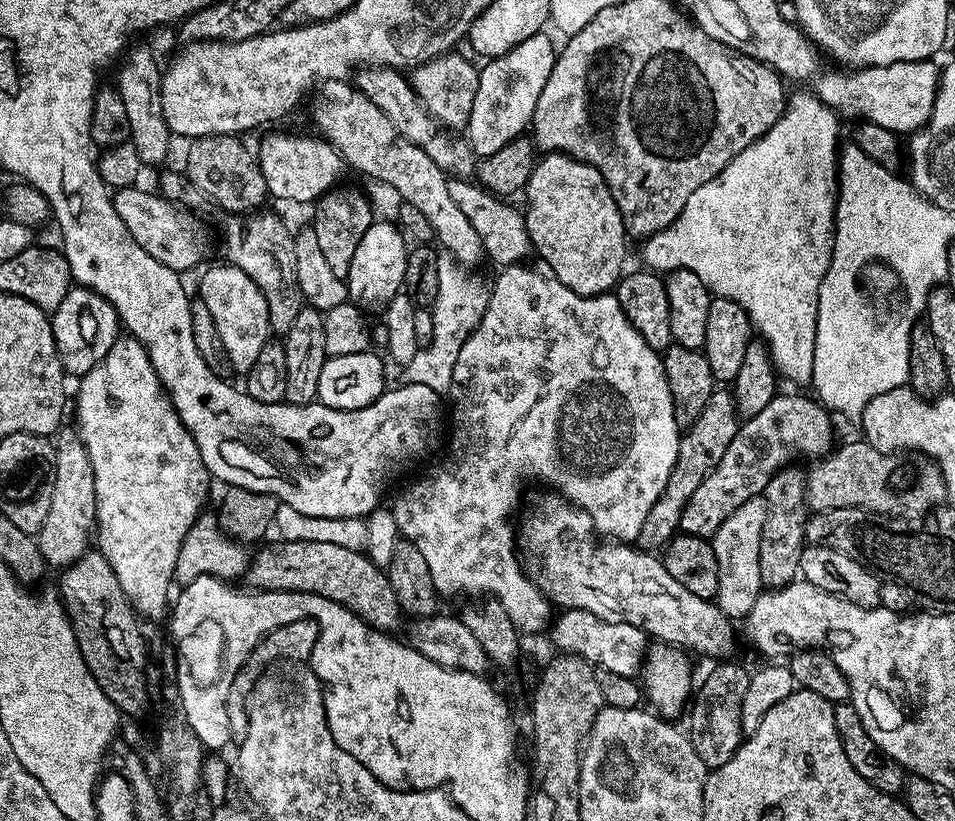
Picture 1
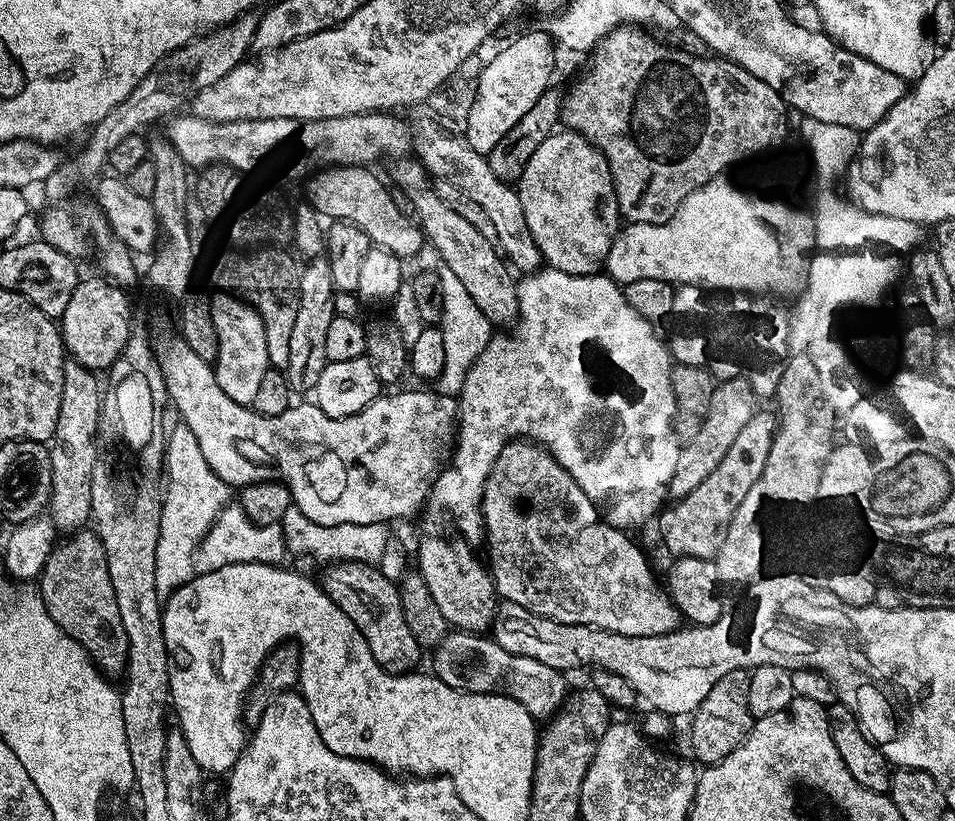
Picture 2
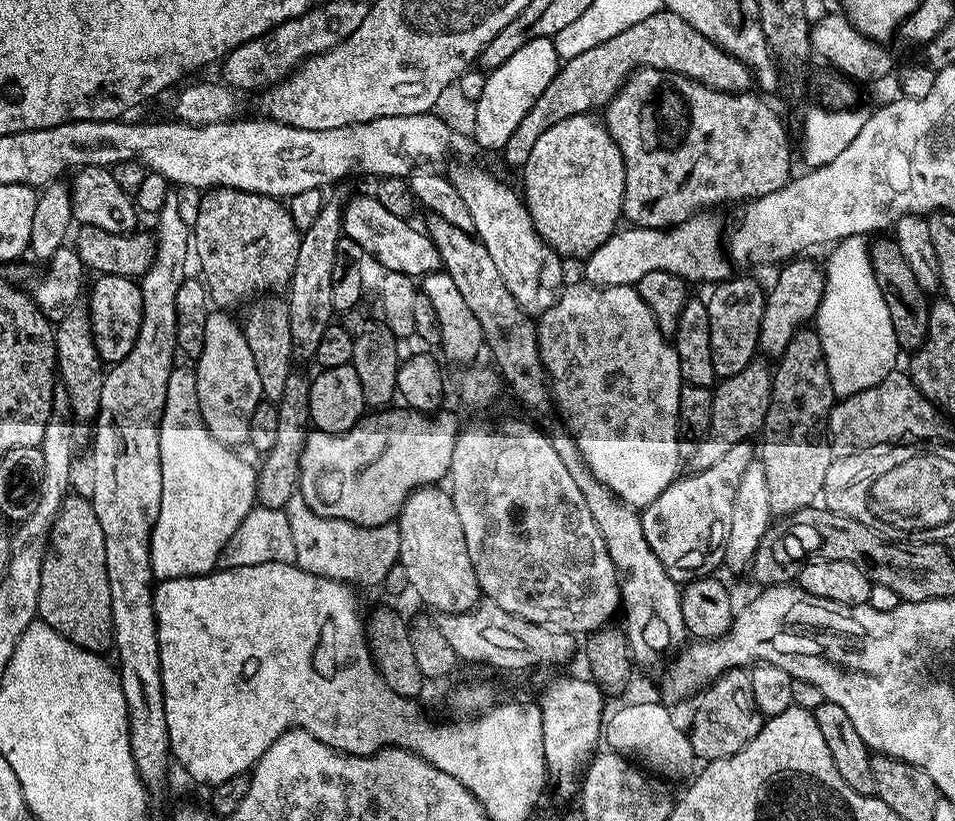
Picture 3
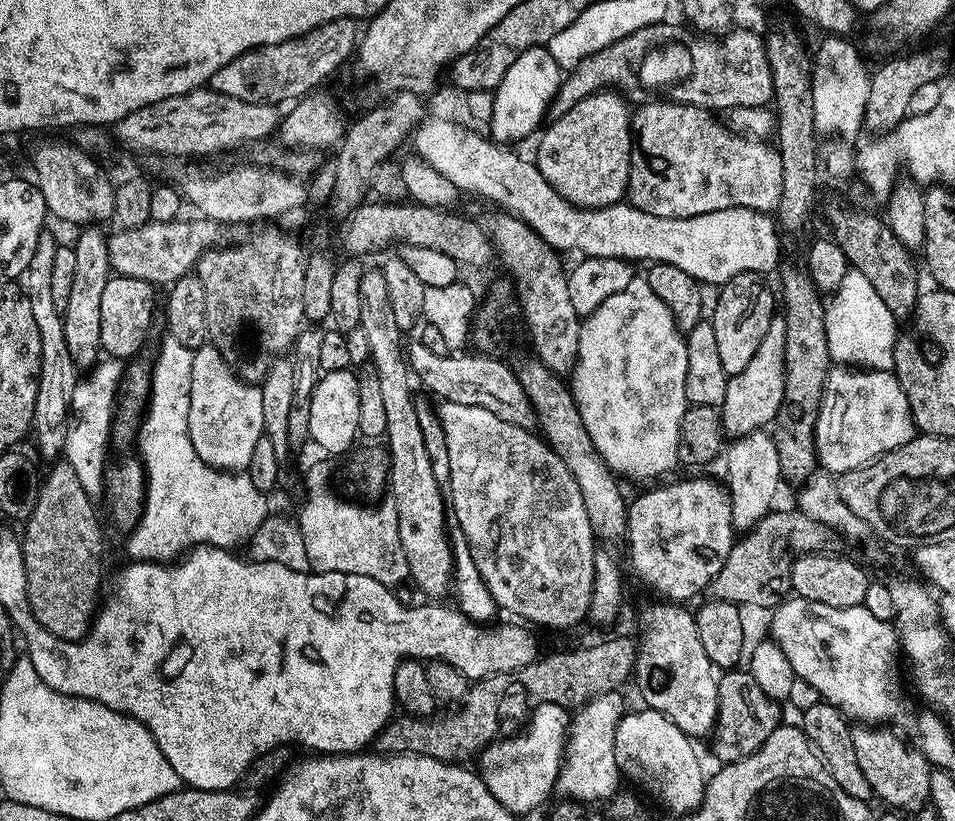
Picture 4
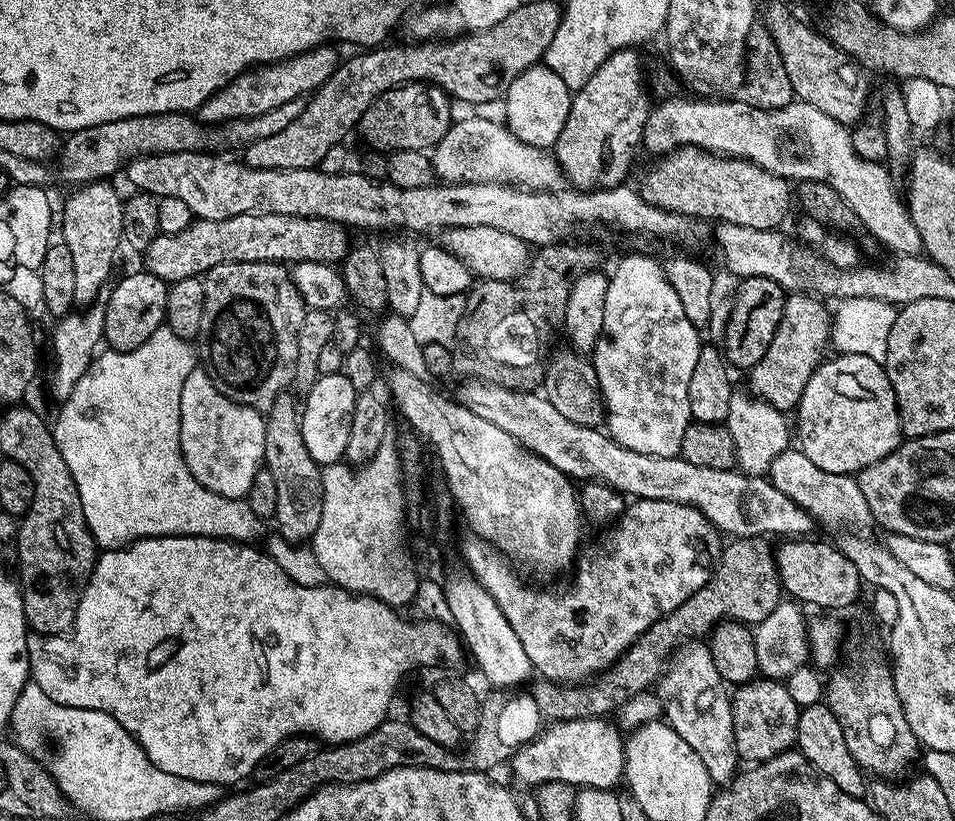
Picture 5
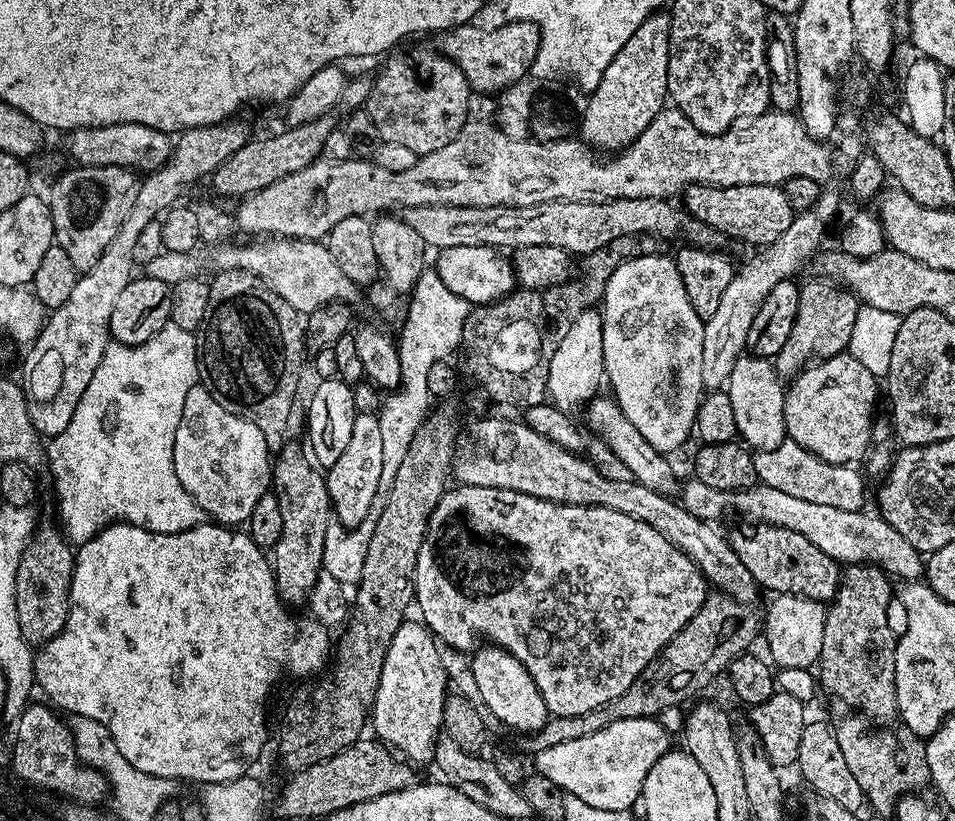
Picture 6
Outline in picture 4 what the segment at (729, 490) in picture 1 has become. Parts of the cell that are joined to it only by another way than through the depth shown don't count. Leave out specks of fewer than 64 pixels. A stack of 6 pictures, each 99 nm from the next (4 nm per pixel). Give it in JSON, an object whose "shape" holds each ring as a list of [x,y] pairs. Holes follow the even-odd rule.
{"shape":[[[700,476],[693,480],[680,480],[677,484],[666,484],[662,488],[652,488],[642,493],[633,504],[631,501],[627,505],[627,509],[626,545],[632,555],[632,568],[660,595],[657,597],[668,602],[688,602],[691,596],[698,595],[703,588],[705,591],[711,585],[722,570],[734,543],[732,498],[723,483],[715,484]]]}

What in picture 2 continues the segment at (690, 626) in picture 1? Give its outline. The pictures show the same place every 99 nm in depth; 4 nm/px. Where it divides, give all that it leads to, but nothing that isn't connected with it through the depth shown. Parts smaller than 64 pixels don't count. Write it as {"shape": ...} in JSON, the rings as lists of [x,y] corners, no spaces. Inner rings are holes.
{"shape":[[[517,438],[511,440],[504,447],[502,454],[496,459],[496,464],[492,467],[491,474],[488,476],[480,510],[484,517],[482,536],[485,541],[488,539],[488,556],[492,559],[492,564],[490,563],[492,581],[496,584],[496,595],[501,601],[517,604],[542,618],[550,618],[554,622],[588,624],[591,628],[601,628],[627,636],[662,636],[681,627],[680,611],[672,603],[672,598],[662,587],[661,581],[660,584],[656,581],[656,576],[652,573],[647,558],[644,557],[643,552],[636,545],[632,544],[628,538],[629,533],[605,522],[600,509],[592,503],[590,498],[586,498],[582,486],[578,486],[578,482],[574,482],[574,478],[570,478],[570,474],[566,474],[566,470],[562,470],[560,463],[542,445],[527,438]]]}

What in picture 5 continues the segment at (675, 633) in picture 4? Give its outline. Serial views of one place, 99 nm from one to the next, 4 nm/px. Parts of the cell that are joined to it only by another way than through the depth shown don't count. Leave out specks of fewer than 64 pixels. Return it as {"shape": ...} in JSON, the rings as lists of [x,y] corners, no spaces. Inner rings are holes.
{"shape":[[[704,642],[684,644],[671,657],[654,691],[664,707],[663,719],[702,758],[713,785],[731,785],[738,775],[732,698],[729,685],[718,674],[718,666],[714,666],[711,647]]]}

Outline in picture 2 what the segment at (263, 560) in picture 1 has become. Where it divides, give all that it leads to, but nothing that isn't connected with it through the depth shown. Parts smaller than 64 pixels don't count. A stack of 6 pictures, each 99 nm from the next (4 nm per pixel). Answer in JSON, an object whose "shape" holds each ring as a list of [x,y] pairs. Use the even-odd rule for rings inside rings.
{"shape":[[[332,562],[327,565],[324,577],[318,583],[324,593],[354,622],[359,639],[370,650],[374,662],[378,662],[388,672],[403,674],[413,671],[422,655],[420,643],[414,638],[402,614],[402,598],[397,581],[386,578],[379,567],[358,562]]]}

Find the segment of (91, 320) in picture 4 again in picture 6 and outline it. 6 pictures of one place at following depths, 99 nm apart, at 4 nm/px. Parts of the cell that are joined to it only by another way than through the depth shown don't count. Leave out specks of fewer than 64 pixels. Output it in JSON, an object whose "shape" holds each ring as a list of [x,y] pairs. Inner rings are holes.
{"shape":[[[72,166],[61,171],[57,176],[60,177],[53,182],[52,189],[46,192],[48,209],[52,215],[52,235],[55,243],[60,244],[62,250],[66,250],[67,256],[74,261],[77,273],[83,274],[95,266],[106,250],[106,246],[113,241],[114,234],[118,233],[118,228],[125,221],[126,214],[134,203],[134,198],[138,197],[142,180],[133,169],[122,166],[94,166],[93,168]]]}

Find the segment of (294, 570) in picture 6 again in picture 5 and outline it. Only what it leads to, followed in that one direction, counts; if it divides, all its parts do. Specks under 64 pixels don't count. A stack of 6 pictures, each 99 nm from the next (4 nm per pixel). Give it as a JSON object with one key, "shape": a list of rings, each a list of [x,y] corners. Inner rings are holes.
{"shape":[[[282,394],[272,403],[267,413],[266,450],[264,464],[266,471],[274,474],[274,483],[278,490],[278,506],[274,523],[277,524],[279,535],[299,545],[301,542],[311,541],[312,535],[318,530],[318,522],[322,522],[322,498],[324,487],[320,477],[321,465],[310,458],[310,450],[306,450],[306,442],[302,438],[300,412],[298,404],[291,400],[291,395]]]}

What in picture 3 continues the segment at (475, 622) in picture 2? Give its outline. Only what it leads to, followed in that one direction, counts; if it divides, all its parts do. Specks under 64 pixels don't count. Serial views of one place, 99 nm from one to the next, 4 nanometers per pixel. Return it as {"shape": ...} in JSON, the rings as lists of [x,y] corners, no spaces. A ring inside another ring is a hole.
{"shape":[[[429,486],[418,488],[408,495],[408,501],[400,507],[398,527],[400,530],[400,559],[402,570],[406,570],[408,587],[424,604],[437,608],[437,613],[468,612],[481,603],[480,583],[470,566],[470,550],[466,550],[466,534],[462,534],[462,522],[458,519],[458,510],[443,487]]]}

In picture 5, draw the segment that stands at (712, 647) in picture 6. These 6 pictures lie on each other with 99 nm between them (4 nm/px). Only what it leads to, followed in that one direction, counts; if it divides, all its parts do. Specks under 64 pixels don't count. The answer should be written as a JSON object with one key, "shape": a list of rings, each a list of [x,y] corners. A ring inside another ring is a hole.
{"shape":[[[759,536],[737,537],[727,543],[706,586],[652,624],[607,672],[593,682],[565,686],[543,678],[535,681],[530,693],[536,700],[542,720],[553,724],[607,717],[640,692],[649,691],[663,675],[666,661],[680,647],[707,637],[721,620],[733,619],[755,626],[768,618],[784,600],[775,549],[770,544],[767,537]]]}

